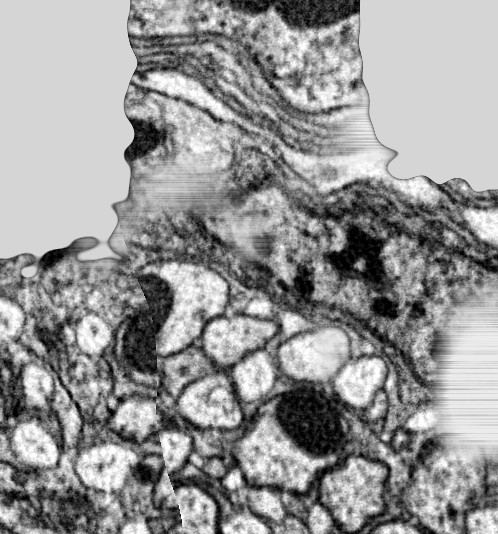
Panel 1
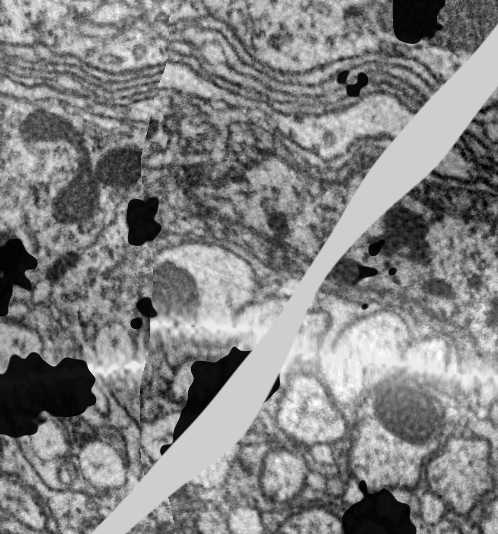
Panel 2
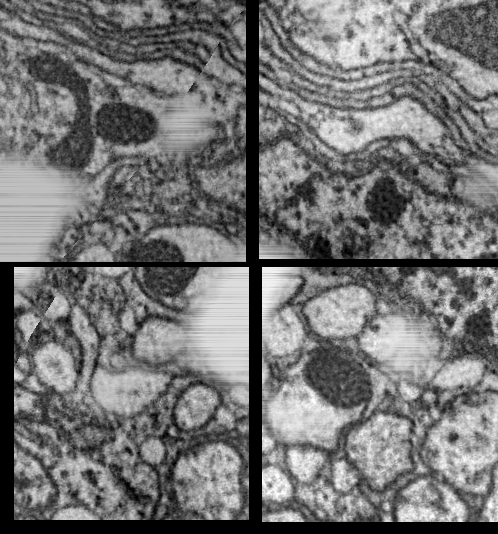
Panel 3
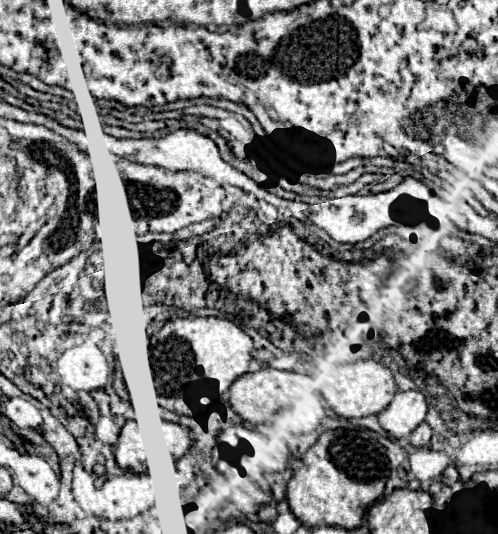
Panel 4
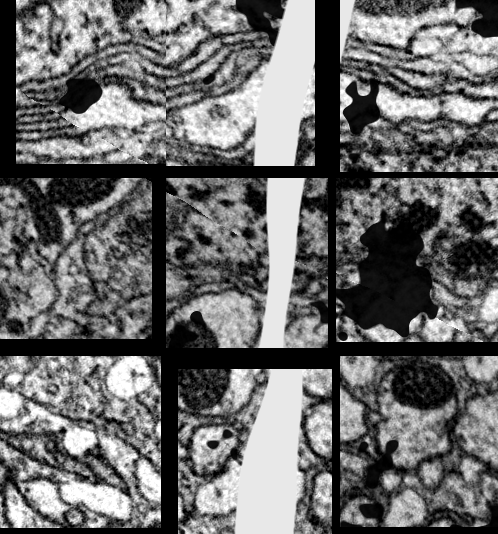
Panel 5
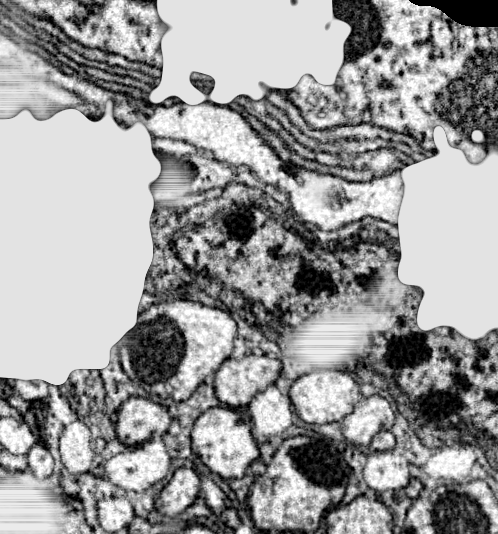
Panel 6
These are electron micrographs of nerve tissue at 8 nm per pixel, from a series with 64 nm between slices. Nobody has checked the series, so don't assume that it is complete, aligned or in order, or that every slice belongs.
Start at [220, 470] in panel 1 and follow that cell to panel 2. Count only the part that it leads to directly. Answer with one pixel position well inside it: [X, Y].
[337, 487]

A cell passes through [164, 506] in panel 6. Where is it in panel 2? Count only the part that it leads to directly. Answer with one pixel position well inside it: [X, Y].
[285, 474]

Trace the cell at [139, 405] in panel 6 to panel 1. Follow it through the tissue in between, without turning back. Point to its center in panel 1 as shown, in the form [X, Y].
[136, 419]

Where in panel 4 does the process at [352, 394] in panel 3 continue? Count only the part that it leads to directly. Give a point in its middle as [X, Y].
[346, 472]

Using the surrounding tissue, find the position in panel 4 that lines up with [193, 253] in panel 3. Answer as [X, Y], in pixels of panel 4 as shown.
[204, 348]

